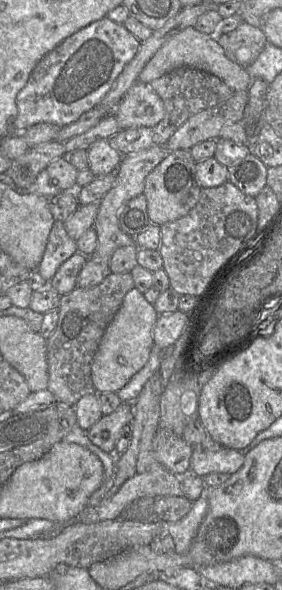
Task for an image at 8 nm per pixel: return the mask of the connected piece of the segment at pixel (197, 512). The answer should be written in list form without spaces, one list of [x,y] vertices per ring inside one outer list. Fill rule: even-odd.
[[[201,496],[192,502],[191,509],[184,518],[175,523],[162,523],[165,532],[173,538],[176,554],[183,555],[188,552],[207,510],[207,498]]]

